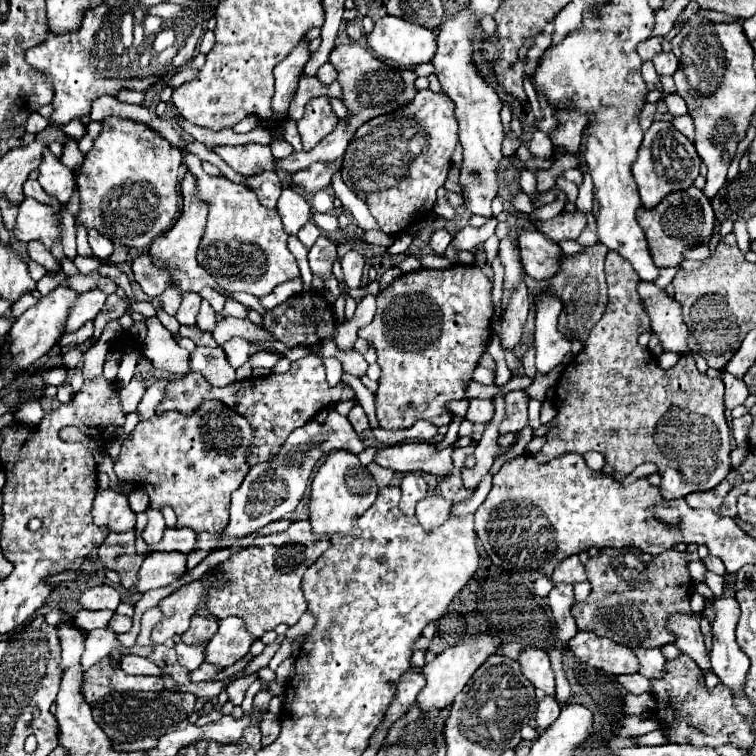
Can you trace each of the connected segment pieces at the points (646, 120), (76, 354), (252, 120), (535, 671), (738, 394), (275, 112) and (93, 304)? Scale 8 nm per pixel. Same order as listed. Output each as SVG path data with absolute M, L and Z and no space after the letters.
M646 103L641 110L639 123L643 131L647 131L654 120L654 114L657 112L657 103Z
M72 347L72 349L68 349L68 351L62 355L62 361L64 361L64 365L66 365L66 367L76 369L76 367L78 367L78 363L82 361L82 351L80 351L80 349L76 349L76 347Z
M248 115L248 117L244 117L240 123L236 123L232 129L236 131L236 133L248 133L248 131L252 131L256 125L258 125L258 117Z
M524 649L520 653L520 665L522 673L534 687L538 687L544 695L554 695L556 693L556 683L554 683L554 671L550 667L550 659L542 649Z
M716 373L722 377L724 385L726 385L726 395L724 395L724 405L726 409L734 409L736 405L742 405L744 399L748 397L748 387L742 379L736 379L732 373Z
M300 43L298 47L292 49L292 53L274 67L274 77L276 77L276 91L272 97L272 117L262 119L260 127L272 129L278 123L282 123L288 117L288 105L298 89L298 77L302 75L302 69L308 61L308 45Z
M100 289L82 293L82 297L78 297L78 305L74 305L74 309L70 309L70 321L64 329L64 333L72 333L74 329L82 327L86 321L94 319L102 311L106 299L108 299L108 295Z

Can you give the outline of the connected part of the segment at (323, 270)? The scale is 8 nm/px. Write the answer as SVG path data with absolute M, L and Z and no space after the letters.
M320 235L308 253L308 261L314 275L326 281L328 277L332 277L332 265L336 261L336 243L328 239L328 235Z

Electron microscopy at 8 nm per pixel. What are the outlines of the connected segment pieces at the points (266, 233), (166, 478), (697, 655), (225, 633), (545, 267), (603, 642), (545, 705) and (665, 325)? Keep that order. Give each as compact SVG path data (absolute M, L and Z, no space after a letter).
M182 149L182 159L188 165L188 171L192 171L198 177L198 191L202 201L208 203L208 223L206 223L206 233L202 237L202 245L198 247L198 263L222 285L222 289L226 289L228 293L236 293L236 291L244 291L256 297L264 297L268 295L276 285L290 281L290 279L298 279L300 277L300 269L298 263L294 259L294 255L288 249L288 233L282 229L282 221L280 221L280 213L276 209L268 209L264 207L256 193L246 189L244 185L232 183L226 177L212 177L206 175L202 171L202 161L190 153L188 149Z
M206 399L198 409L194 409L192 415L166 411L144 419L136 425L132 435L134 437L122 445L122 451L114 463L114 473L120 479L142 485L150 495L150 509L160 511L162 507L170 505L178 517L180 529L188 527L196 533L222 533L230 521L230 495L242 485L246 473L250 471L246 463L248 447L254 439L254 427L250 425L250 421L244 415L234 413L234 409L230 409L222 401Z
M690 613L690 617L670 617L670 631L678 633L678 641L674 645L678 645L682 653L690 655L702 671L712 671L698 613Z
M240 617L220 619L218 625L216 635L206 647L206 661L218 667L228 667L248 653L248 647L256 641L256 637L246 629Z
M526 229L520 233L518 243L526 275L536 281L544 281L558 271L558 259L562 257L562 251L558 243L550 241L544 233L536 229Z
M578 631L568 645L582 663L588 663L606 673L632 675L640 671L640 663L634 651L608 637L598 637L596 633Z
M542 697L540 703L538 703L538 709L536 709L536 723L538 723L538 729L546 729L552 725L554 719L558 719L560 715L560 705L554 697Z
M646 281L638 283L638 293L650 317L650 327L660 339L662 347L684 357L692 355L692 351L688 349L688 327L682 321L680 303L668 297L666 291L660 291L654 283Z

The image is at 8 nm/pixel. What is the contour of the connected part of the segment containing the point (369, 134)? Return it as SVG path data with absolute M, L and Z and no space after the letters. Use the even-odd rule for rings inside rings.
M422 89L416 93L414 101L404 109L398 109L388 115L380 115L358 127L350 145L346 147L342 159L342 179L344 183L368 203L370 213L376 217L384 233L398 233L408 227L408 221L416 221L418 215L426 215L420 211L430 211L436 203L436 191L444 185L448 177L448 169L452 165L452 153L458 145L458 121L454 119L454 101L446 93L434 93L430 89ZM418 129L418 147L410 145L408 139Z

